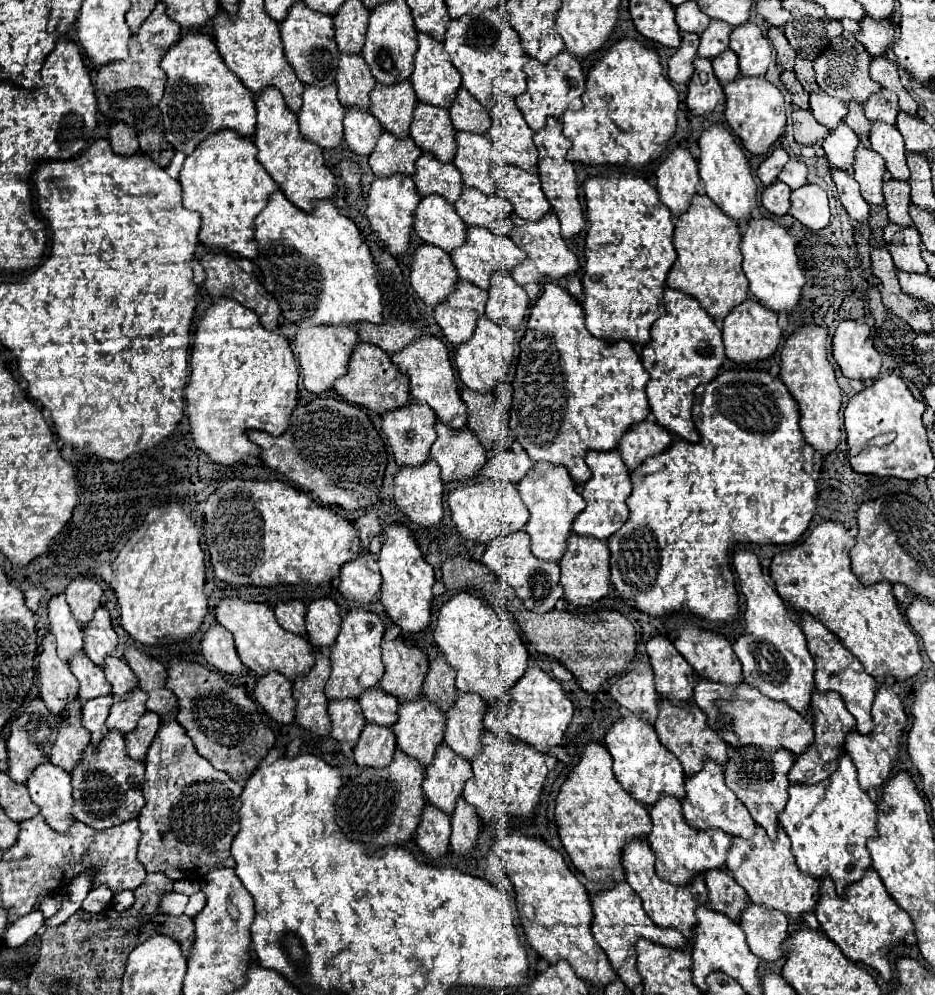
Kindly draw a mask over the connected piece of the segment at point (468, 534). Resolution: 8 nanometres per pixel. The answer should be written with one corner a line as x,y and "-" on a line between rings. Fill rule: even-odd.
475,477
471,481
465,481
463,487
455,487
449,493
447,503
451,509
451,519
457,525
459,533
465,539
481,541
481,543
487,543
489,539
497,535
507,535
507,533
523,529
529,517
529,511
519,497
517,485
505,483
505,481

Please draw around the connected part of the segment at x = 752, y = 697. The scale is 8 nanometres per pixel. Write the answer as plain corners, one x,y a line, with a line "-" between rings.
699,675
693,701
707,713
711,729
715,729
729,745
759,745
765,751
785,747
799,755
807,747
807,741
811,741
813,725
807,715
801,715
785,701
773,701
765,697
757,687
749,685
747,681
725,685

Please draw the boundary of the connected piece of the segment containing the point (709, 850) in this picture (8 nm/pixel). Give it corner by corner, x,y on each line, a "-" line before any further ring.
661,793
657,803
651,805
649,815
651,815
651,821
653,821
653,829
647,835
647,841
649,841
655,857
657,857
655,871
657,871
659,877
663,877
663,879
667,879
675,885
685,885
697,873
705,873
709,869
725,865
725,853
731,845
731,835
727,835
721,829
699,831
699,829
691,827
685,821
685,817
681,815
679,799
671,797
667,793

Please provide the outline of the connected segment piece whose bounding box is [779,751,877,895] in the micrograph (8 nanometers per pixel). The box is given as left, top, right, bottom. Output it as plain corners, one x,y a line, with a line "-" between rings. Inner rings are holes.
845,751
837,759
837,769
825,781
815,785
791,783
789,801
779,813
779,823
793,843
793,855
799,869
817,879
823,875
831,877
839,895
843,895
843,889
849,883
859,881
863,871
871,865
865,843
869,837
877,835
875,821
875,803
859,787
855,765

